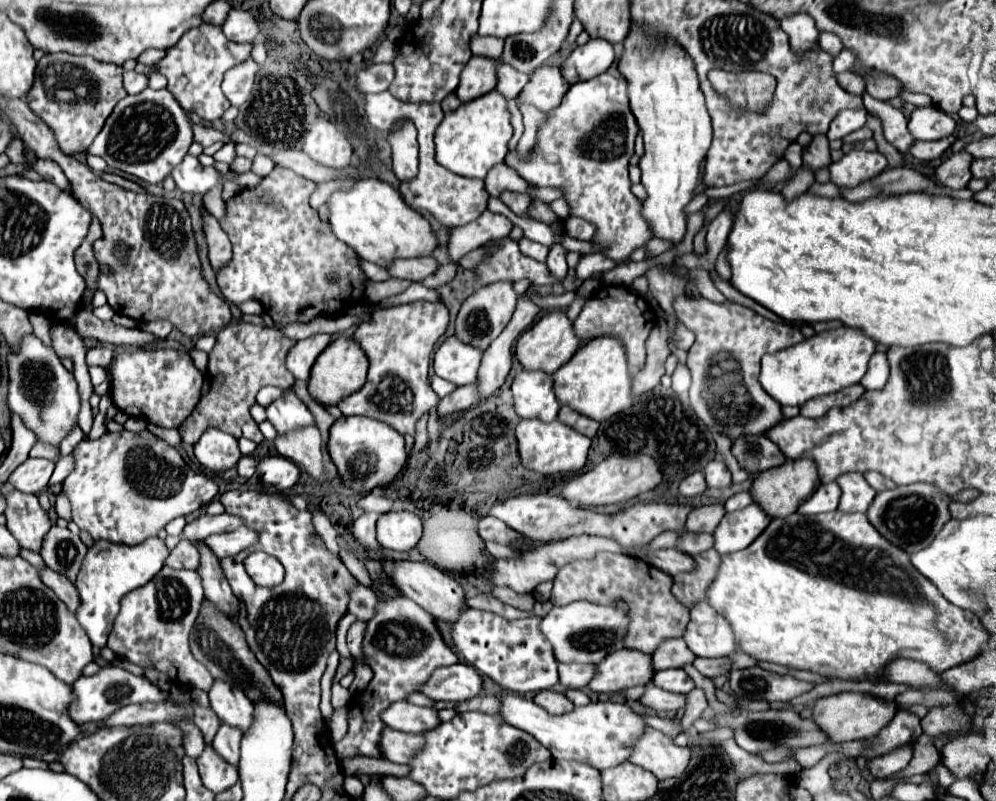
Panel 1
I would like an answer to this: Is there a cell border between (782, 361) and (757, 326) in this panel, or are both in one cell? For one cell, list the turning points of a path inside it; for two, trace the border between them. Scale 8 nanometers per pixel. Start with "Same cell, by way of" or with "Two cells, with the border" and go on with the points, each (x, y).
Two cells, with the border (781, 406), (760, 385), (759, 376), (761, 373), (762, 357), (767, 354), (783, 351), (788, 347), (801, 343), (805, 339)

